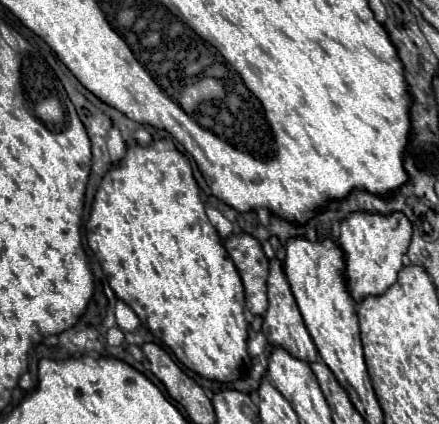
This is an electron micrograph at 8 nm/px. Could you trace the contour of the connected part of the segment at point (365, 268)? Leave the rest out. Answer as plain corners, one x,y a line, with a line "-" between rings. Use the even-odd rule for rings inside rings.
356,212
356,214
350,214
340,224
340,234
338,234
336,244
344,252
342,274
354,302
360,302
368,296
380,296
392,284
396,284
396,276
402,268
402,258
408,250
410,236
412,236
412,226
404,214
368,216
364,212

